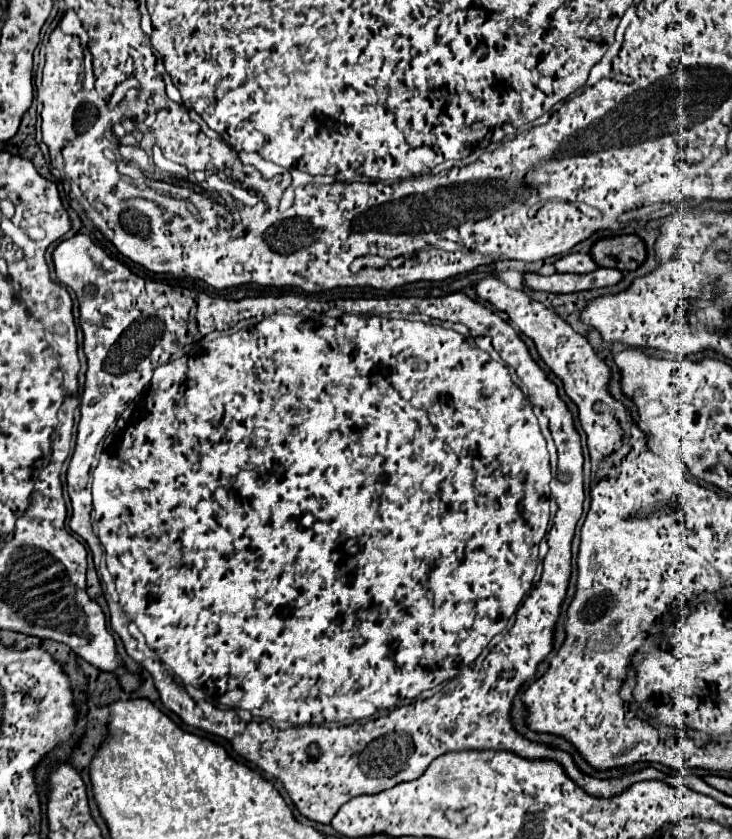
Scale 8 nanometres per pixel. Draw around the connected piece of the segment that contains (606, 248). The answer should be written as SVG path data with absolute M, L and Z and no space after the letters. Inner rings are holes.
M612 235L598 239L592 245L590 255L598 267L632 271L644 261L646 249L638 235Z

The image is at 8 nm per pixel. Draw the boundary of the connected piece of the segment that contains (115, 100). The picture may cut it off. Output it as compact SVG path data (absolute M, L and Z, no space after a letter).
M127 79L123 83L118 84L115 90L113 91L109 102L107 103L108 107L109 108L116 107L121 102L121 100L125 97L128 90L132 87L134 86L129 86L129 79Z

